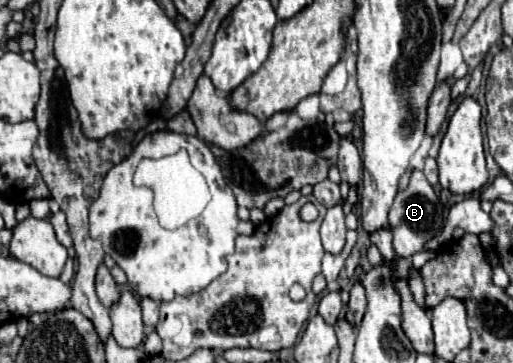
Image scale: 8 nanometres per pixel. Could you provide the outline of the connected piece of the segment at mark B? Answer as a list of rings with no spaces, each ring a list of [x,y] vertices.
[[[413,170],[411,174],[411,182],[405,190],[397,192],[397,198],[391,206],[389,212],[389,226],[391,226],[391,234],[393,234],[393,248],[397,252],[397,256],[401,258],[409,258],[415,252],[423,250],[423,244],[427,240],[431,240],[437,232],[441,232],[443,228],[443,206],[433,190],[433,186],[427,182],[427,178],[423,176],[421,170]]]

